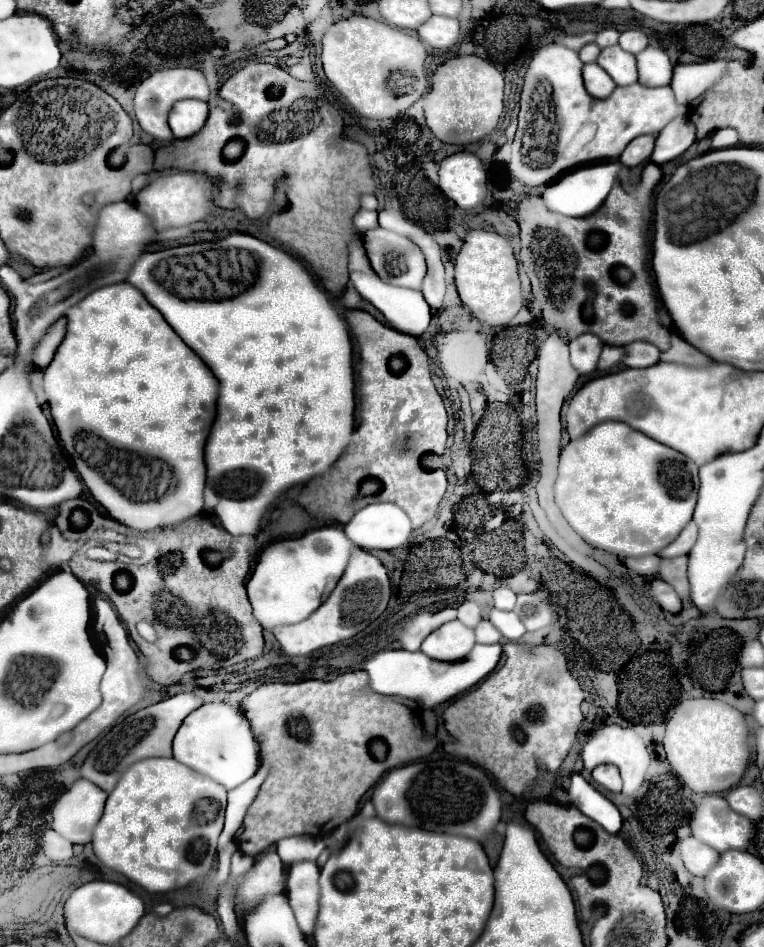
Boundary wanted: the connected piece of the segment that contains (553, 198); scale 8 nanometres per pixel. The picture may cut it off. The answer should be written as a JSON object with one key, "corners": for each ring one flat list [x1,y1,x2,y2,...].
{"corners":[[600,162,600,164,580,166,572,172,568,172,568,174,564,174,558,182,550,184,544,190,542,198,548,206,548,210,552,210,552,212,558,212,558,214,564,214,564,216,576,216,576,218,588,216,604,202,604,198,612,190,614,182,618,180,620,170,622,170,620,162]]}

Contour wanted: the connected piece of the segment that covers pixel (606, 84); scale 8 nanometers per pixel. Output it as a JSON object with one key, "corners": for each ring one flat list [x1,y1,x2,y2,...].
{"corners":[[584,64,582,76,588,94,594,98,608,98,616,88,616,84,612,84,612,78,598,64]]}

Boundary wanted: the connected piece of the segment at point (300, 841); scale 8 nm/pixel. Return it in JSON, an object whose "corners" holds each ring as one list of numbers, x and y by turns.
{"corners":[[292,836,276,844,276,850,286,866,302,860,316,860,324,848,324,840,312,836]]}

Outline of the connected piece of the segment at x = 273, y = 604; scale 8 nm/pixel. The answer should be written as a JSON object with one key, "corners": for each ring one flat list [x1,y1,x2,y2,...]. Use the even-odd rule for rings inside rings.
{"corners":[[340,528,312,530,300,538,268,542,256,562,252,578,248,580,248,596,254,608,254,616,264,630,274,630,276,626,296,624,312,614,336,588,352,550,352,542,344,536]]}

